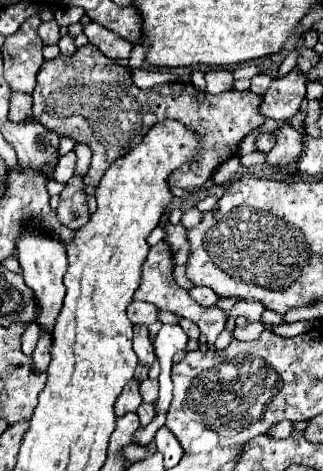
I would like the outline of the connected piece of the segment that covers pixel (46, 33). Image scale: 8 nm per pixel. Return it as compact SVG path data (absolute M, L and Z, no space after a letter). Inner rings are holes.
M55 20L45 22L39 26L39 36L43 40L43 44L57 44L59 42L59 24Z

